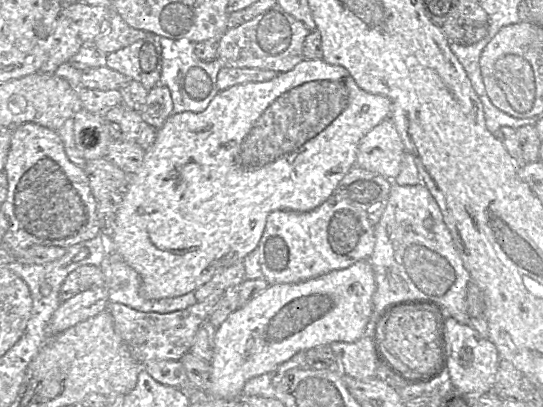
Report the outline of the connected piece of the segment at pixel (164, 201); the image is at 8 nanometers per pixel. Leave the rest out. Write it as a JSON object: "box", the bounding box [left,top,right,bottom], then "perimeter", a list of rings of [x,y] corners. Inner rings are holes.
{"box":[109,59,391,300],"perimeter":[[[303,59],[290,71],[280,73],[268,81],[238,84],[219,91],[203,112],[184,111],[172,114],[157,130],[154,143],[145,151],[141,167],[130,175],[128,191],[116,213],[115,230],[109,241],[109,248],[139,274],[139,293],[143,298],[158,300],[194,292],[215,274],[242,263],[249,253],[257,249],[271,212],[309,212],[328,200],[339,182],[356,166],[357,150],[363,137],[383,120],[390,118],[390,112],[391,101],[387,97],[365,92],[345,68],[330,65],[322,59]]]}

